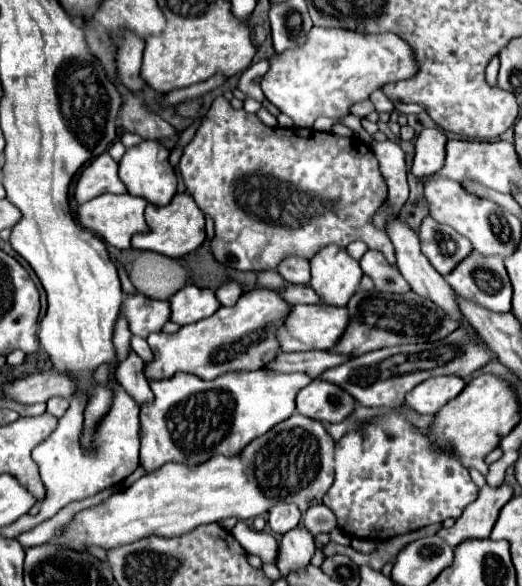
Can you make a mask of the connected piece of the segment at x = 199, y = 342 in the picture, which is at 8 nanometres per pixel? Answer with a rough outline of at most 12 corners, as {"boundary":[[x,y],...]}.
{"boundary":[[257,287],[153,333],[149,381],[257,371],[279,353],[289,305]]}

